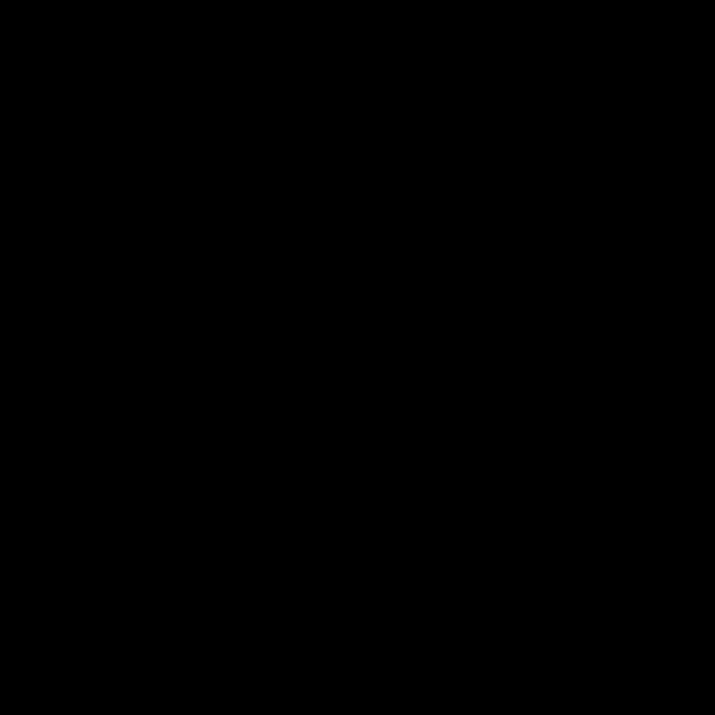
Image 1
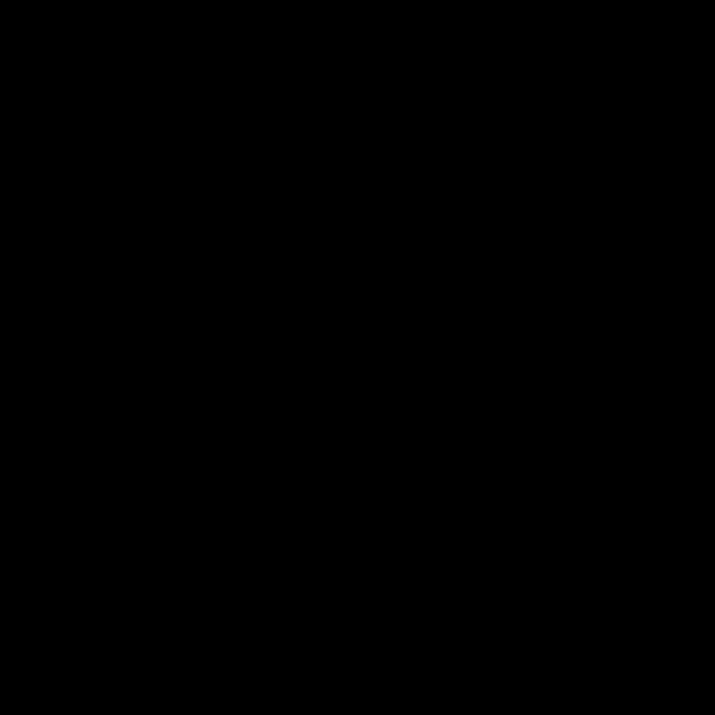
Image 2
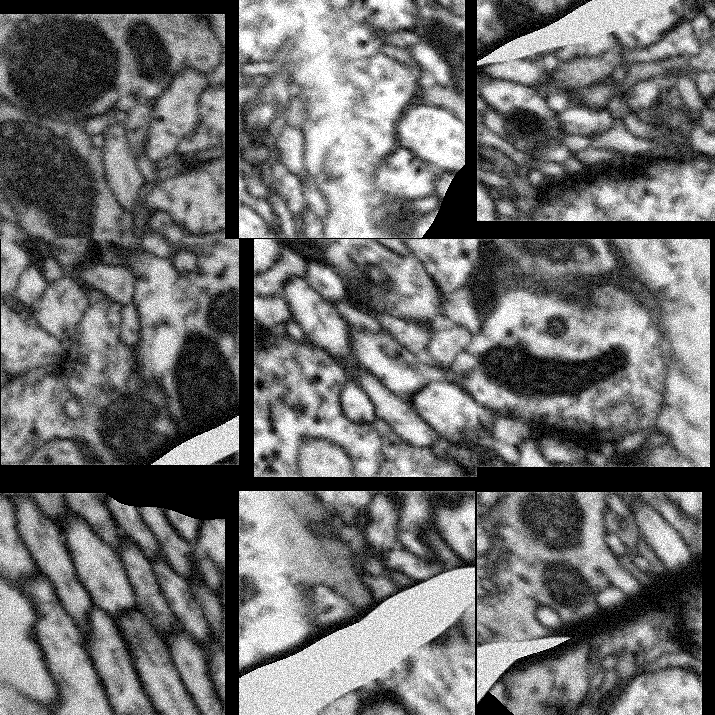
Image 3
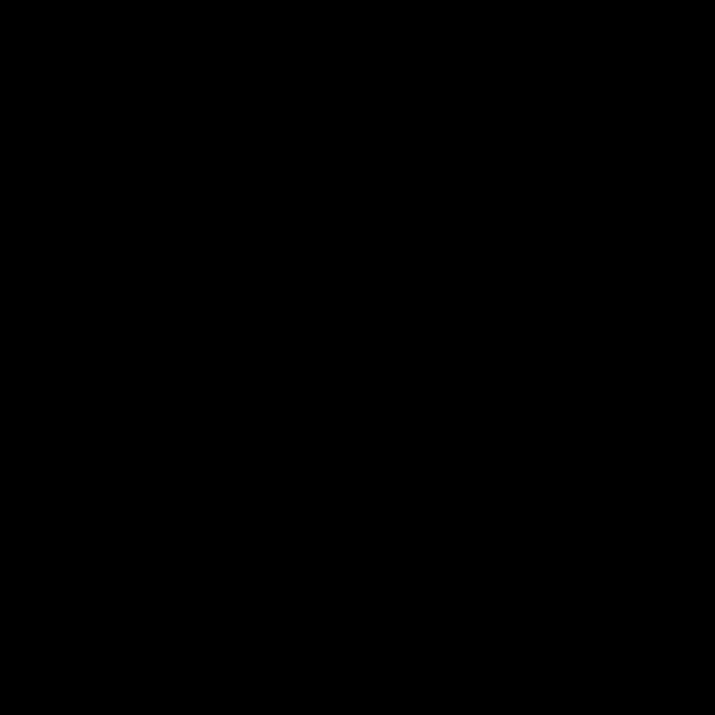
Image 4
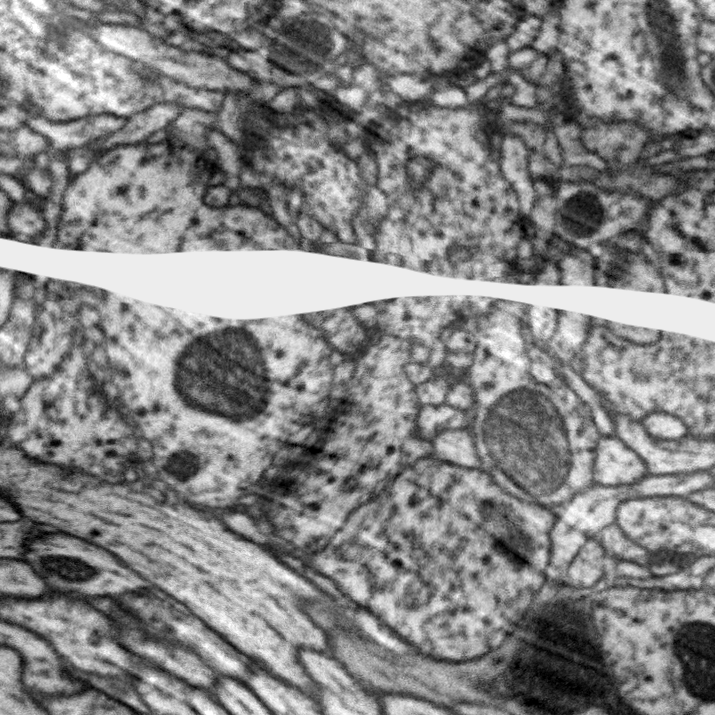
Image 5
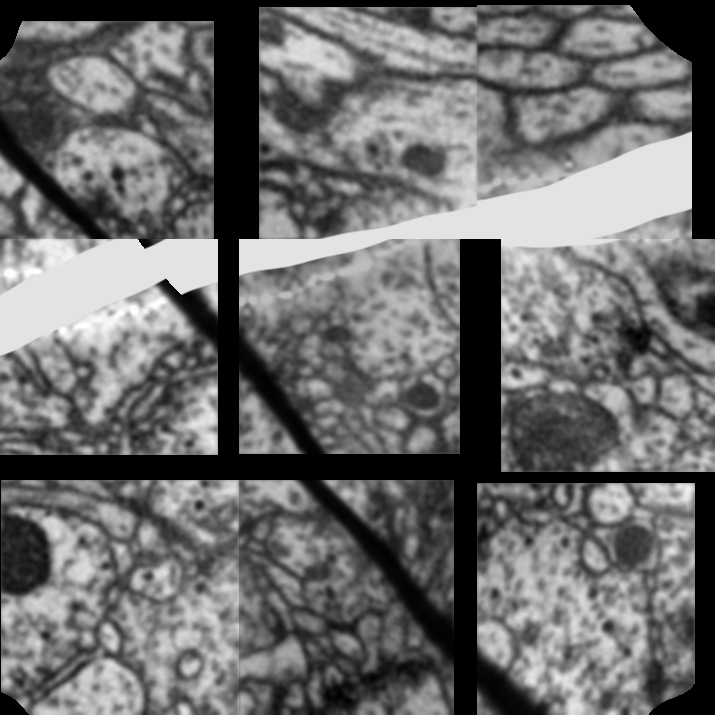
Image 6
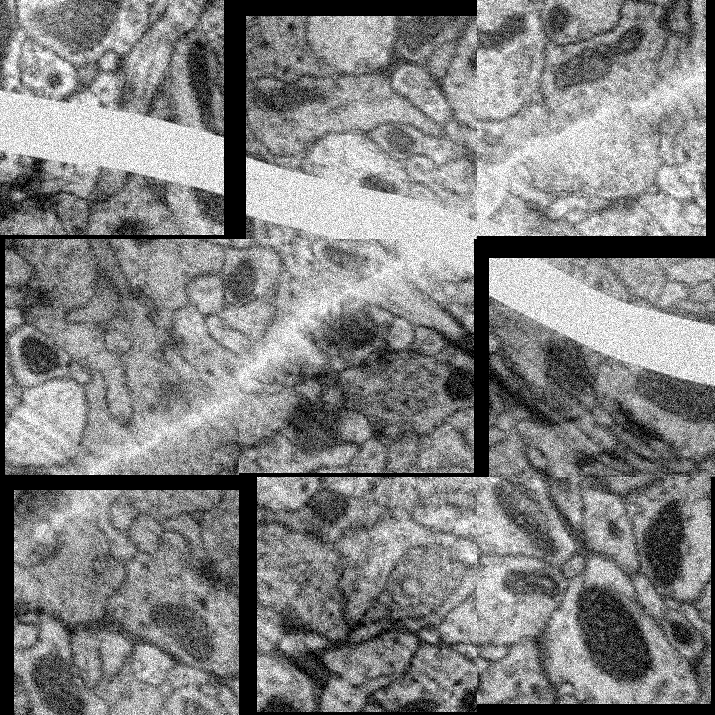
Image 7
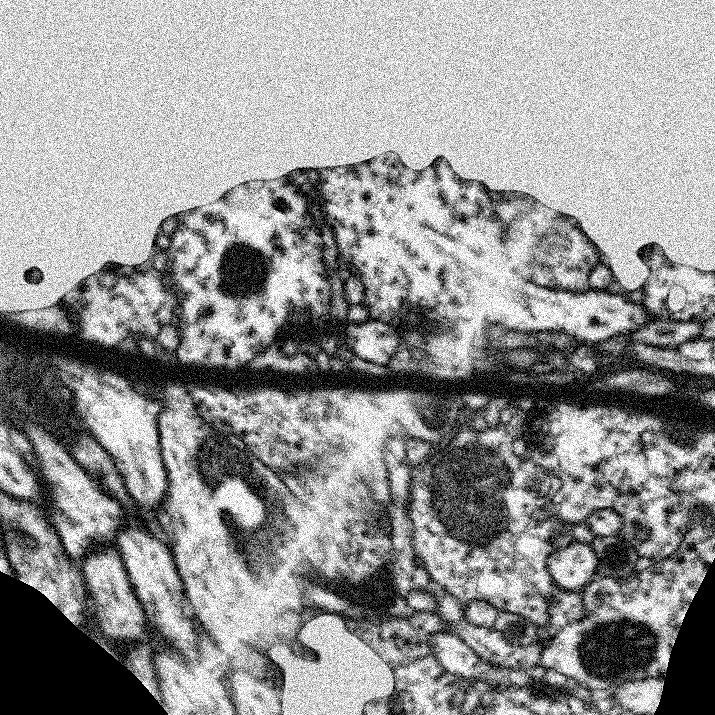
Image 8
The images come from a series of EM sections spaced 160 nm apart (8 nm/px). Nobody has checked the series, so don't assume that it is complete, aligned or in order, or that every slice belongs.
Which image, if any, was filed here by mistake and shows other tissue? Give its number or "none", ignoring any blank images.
7

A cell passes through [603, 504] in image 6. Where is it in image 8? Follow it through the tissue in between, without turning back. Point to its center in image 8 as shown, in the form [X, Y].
[571, 568]

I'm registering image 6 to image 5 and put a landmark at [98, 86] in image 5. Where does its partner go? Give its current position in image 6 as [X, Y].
[3, 374]

